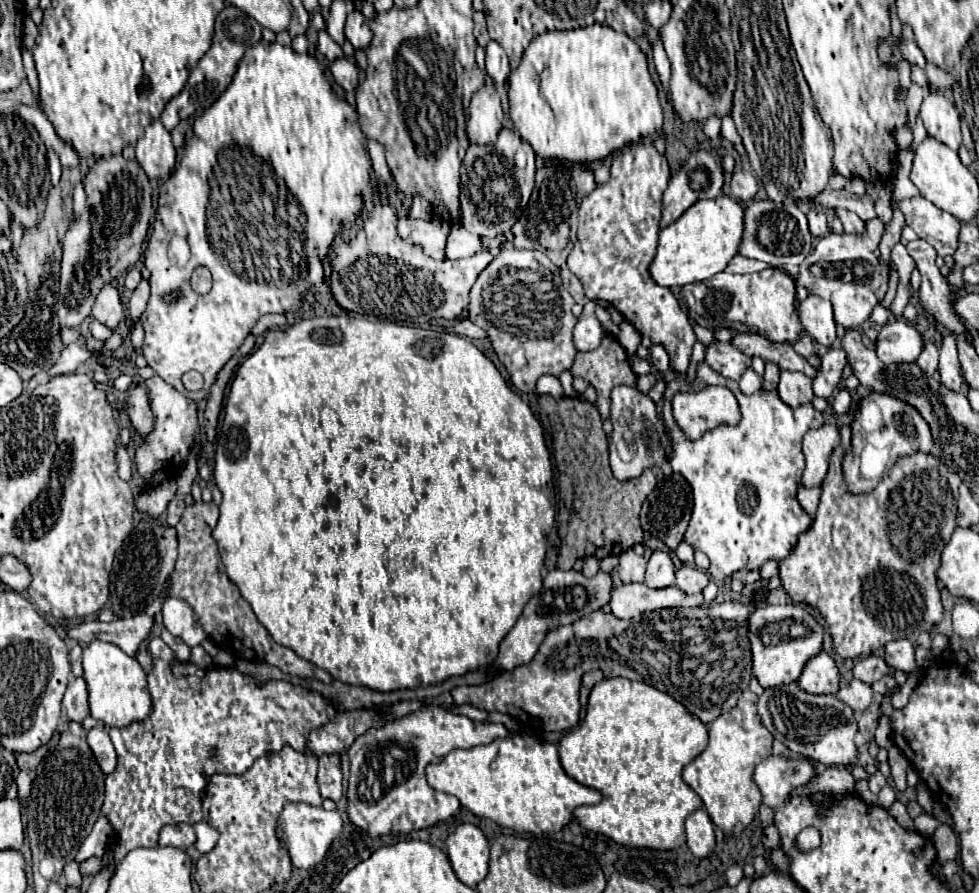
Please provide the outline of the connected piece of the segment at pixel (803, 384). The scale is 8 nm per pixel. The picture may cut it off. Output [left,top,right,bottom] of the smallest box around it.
[778,372,814,408]

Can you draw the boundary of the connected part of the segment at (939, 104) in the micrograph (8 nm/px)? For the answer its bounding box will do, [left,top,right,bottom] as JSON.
[920,90,962,150]

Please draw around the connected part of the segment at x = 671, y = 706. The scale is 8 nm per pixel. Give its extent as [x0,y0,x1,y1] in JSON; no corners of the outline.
[560,678,708,850]

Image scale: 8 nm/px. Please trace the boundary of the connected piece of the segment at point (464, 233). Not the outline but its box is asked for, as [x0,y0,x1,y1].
[446,226,480,260]

